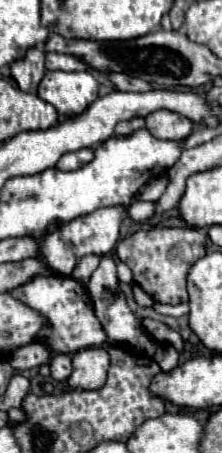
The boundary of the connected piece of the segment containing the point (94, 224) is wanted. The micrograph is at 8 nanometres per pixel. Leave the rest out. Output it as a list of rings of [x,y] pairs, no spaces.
[[[113,205],[113,207],[103,207],[97,209],[89,215],[77,217],[75,221],[63,225],[63,229],[57,229],[55,233],[51,233],[41,251],[41,261],[45,261],[47,265],[51,265],[51,269],[55,269],[61,275],[71,275],[71,271],[75,269],[77,261],[83,255],[95,253],[95,255],[107,255],[115,243],[117,243],[117,227],[121,227],[121,221],[127,217],[127,205]]]

